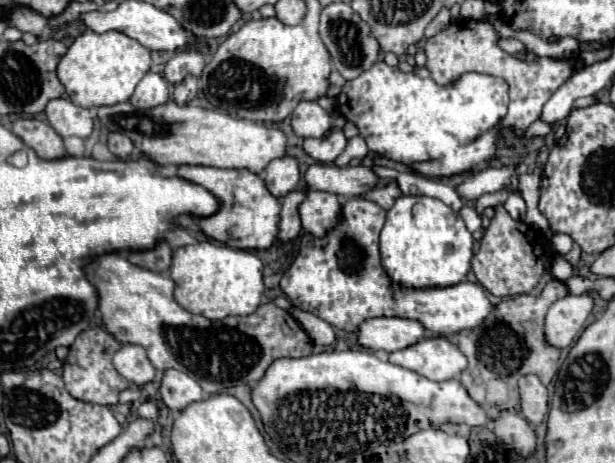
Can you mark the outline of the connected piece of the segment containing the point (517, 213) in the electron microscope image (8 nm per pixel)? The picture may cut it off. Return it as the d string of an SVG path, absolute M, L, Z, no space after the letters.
M508 198L504 208L510 212L510 216L514 220L524 220L524 216L526 216L526 204L522 198Z

